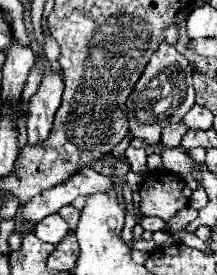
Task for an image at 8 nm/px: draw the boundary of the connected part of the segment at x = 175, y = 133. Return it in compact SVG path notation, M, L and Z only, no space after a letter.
M183 121L179 123L173 123L173 125L167 125L161 133L161 143L165 147L179 147L181 143L181 137L187 133L187 125L183 125Z

